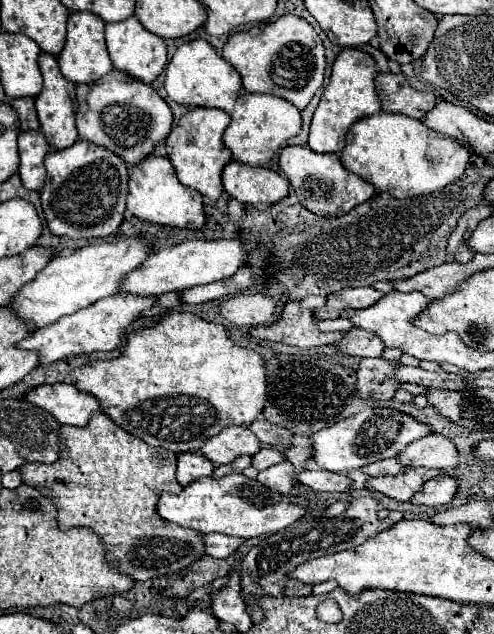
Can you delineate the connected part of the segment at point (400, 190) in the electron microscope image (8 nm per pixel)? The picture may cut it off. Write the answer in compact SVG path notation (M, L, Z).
M379 111L375 115L359 119L359 121L355 121L355 125L351 125L351 129L347 133L347 145L341 151L341 163L345 165L347 171L351 171L351 173L359 175L361 179L365 179L367 183L375 185L377 191L387 191L393 197L403 199L403 197L415 197L415 195L439 191L445 185L459 179L469 163L469 149L461 141L457 141L449 135L431 131L419 119L405 117L399 113Z

